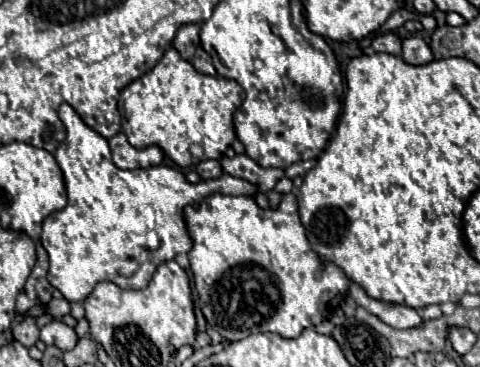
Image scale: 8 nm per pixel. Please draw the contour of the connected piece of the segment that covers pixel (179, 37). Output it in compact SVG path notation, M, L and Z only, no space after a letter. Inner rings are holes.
M186 24L186 26L182 26L180 30L178 30L178 34L174 36L174 42L172 42L172 46L186 58L186 60L190 60L192 56L194 56L194 50L196 50L196 46L200 44L200 30L198 30L198 26L196 24Z

